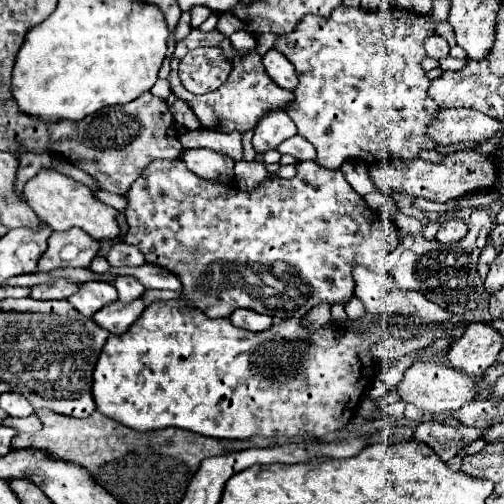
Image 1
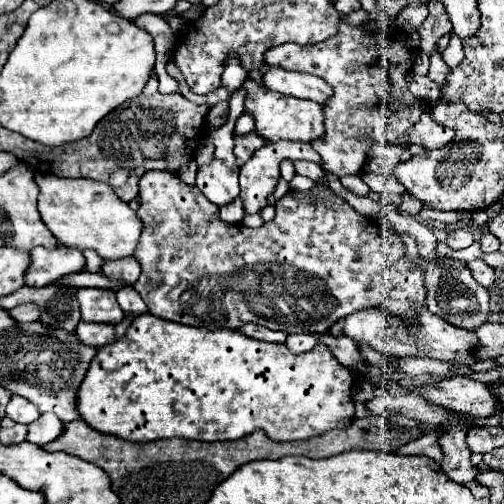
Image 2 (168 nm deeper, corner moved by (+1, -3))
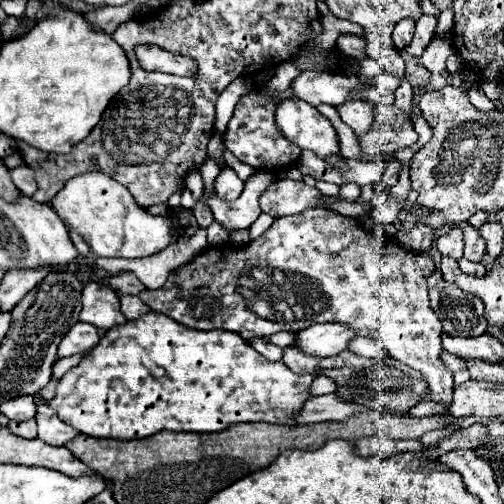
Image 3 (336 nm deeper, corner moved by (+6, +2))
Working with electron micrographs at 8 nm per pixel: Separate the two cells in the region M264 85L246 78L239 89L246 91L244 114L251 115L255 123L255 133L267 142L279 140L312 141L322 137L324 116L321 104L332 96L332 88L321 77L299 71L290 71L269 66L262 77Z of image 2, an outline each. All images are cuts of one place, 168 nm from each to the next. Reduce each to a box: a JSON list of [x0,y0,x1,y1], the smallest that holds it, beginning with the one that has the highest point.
[[262,66,332,103],[239,78,324,144]]

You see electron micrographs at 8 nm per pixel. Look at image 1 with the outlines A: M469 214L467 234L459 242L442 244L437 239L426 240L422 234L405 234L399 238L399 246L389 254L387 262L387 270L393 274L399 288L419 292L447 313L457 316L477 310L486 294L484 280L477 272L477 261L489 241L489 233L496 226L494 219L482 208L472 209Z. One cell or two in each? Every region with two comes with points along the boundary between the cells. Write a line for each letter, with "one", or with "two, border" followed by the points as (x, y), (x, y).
A: one

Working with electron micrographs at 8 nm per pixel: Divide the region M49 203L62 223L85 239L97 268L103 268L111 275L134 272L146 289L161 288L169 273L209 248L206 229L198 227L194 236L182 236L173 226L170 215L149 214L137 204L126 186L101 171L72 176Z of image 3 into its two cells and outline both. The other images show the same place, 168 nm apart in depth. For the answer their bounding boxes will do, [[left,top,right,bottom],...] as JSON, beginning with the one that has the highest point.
[[50,171,181,259],[92,227,208,289]]

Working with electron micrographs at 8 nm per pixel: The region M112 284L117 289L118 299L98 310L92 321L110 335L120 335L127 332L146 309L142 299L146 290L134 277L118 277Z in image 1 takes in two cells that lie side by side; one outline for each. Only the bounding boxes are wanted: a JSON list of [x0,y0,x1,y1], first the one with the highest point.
[[112,277,146,304],[92,298,146,335]]

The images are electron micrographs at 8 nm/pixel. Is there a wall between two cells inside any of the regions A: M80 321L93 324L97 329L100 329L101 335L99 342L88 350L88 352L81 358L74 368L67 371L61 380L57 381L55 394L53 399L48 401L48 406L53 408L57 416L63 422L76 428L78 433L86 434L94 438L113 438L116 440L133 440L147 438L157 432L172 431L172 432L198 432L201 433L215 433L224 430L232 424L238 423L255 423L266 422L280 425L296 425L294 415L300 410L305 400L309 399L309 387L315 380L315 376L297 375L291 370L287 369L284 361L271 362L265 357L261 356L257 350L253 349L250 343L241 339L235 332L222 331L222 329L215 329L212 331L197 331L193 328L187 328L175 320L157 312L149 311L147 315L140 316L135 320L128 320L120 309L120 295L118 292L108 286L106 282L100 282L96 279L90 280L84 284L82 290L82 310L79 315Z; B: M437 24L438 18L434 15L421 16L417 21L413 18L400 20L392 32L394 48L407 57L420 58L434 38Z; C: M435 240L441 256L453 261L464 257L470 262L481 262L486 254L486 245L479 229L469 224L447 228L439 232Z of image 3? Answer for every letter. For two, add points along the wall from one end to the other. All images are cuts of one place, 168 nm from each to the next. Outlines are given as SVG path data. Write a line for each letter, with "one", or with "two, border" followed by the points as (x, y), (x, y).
A: two, border (128, 321), (113, 325), (101, 332)
B: two, border (416, 21), (412, 38), (403, 49), (404, 51)
C: two, border (463, 226), (461, 230), (464, 256)

